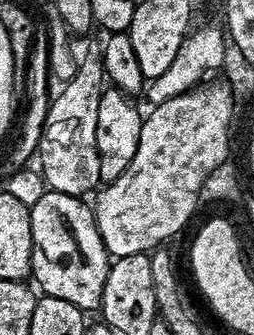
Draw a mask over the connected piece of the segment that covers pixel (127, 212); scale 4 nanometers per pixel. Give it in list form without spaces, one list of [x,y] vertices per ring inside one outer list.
[[[201,83],[189,93],[166,99],[161,105],[152,105],[144,117],[142,131],[138,135],[138,151],[134,151],[130,167],[126,167],[126,171],[122,171],[118,179],[107,182],[95,194],[96,226],[109,258],[148,253],[168,243],[164,241],[170,240],[175,233],[182,232],[184,224],[191,219],[196,204],[202,201],[202,190],[207,177],[216,167],[229,160],[228,128],[232,125],[234,104],[232,87],[228,83],[208,84]]]

